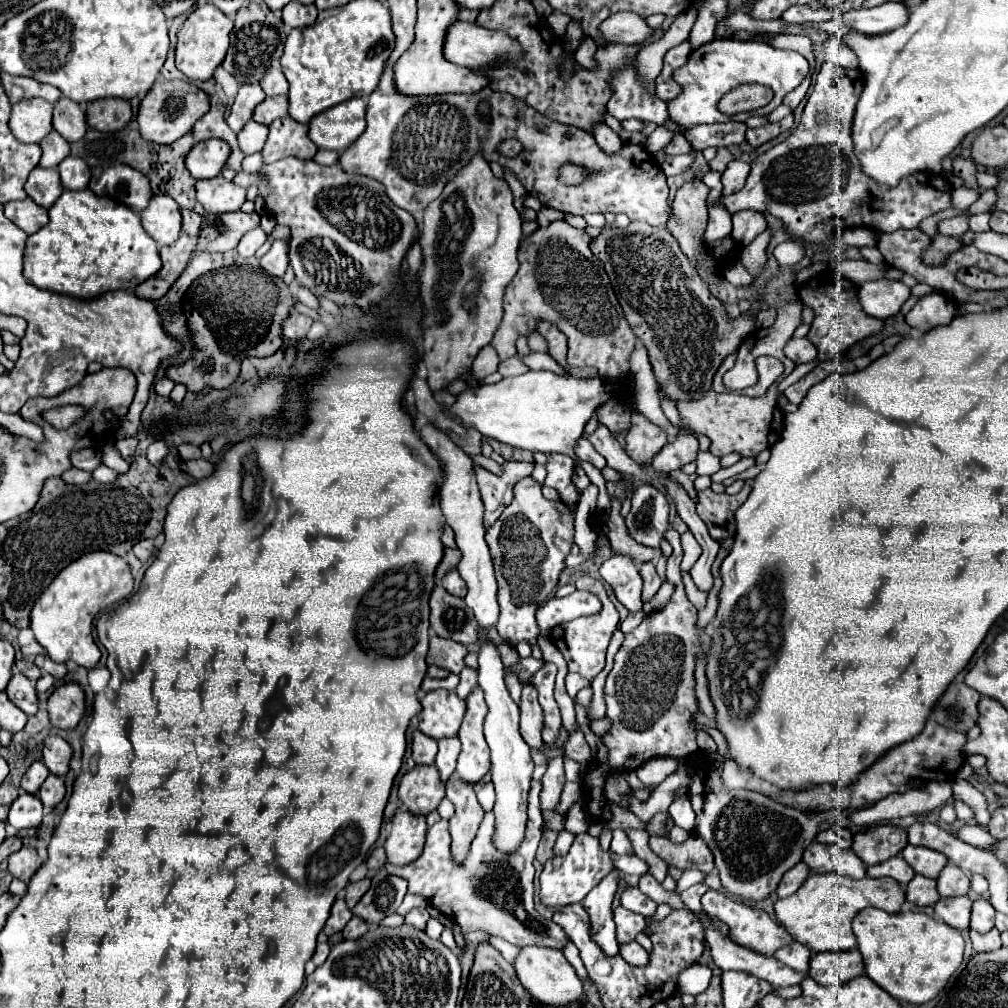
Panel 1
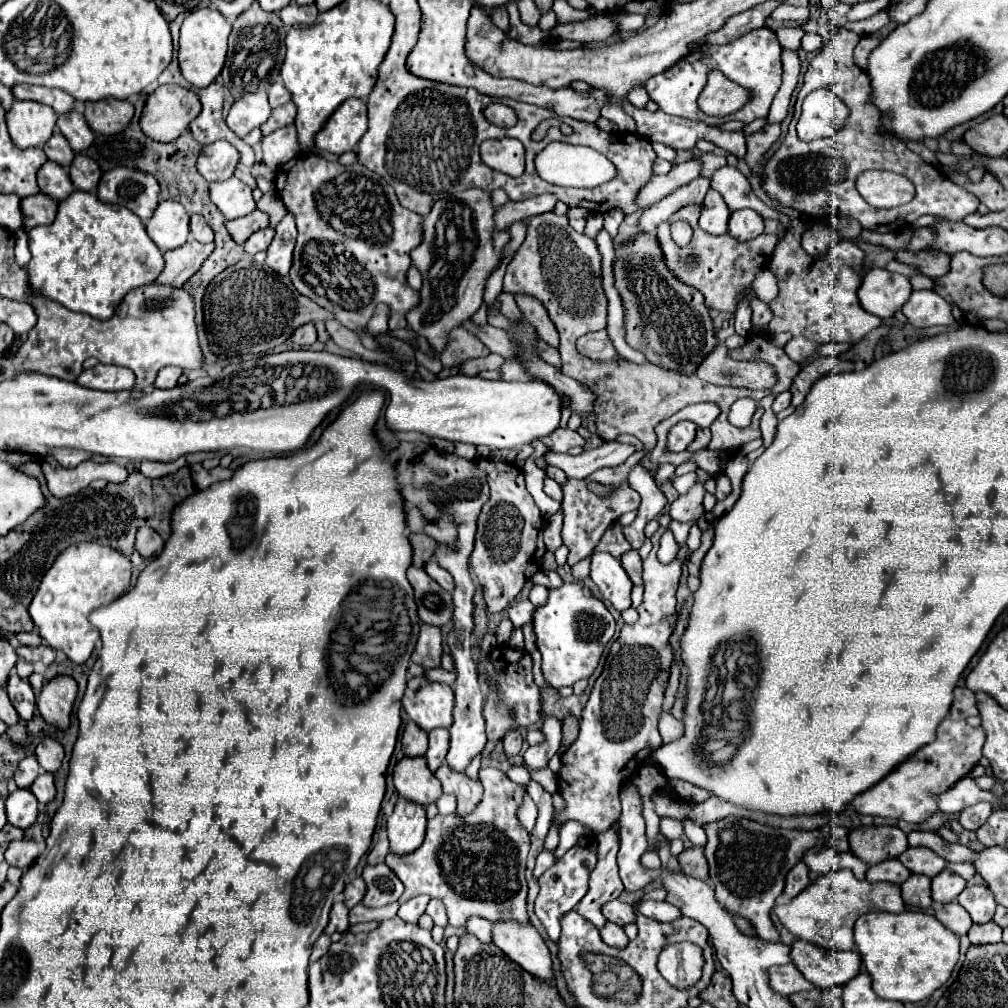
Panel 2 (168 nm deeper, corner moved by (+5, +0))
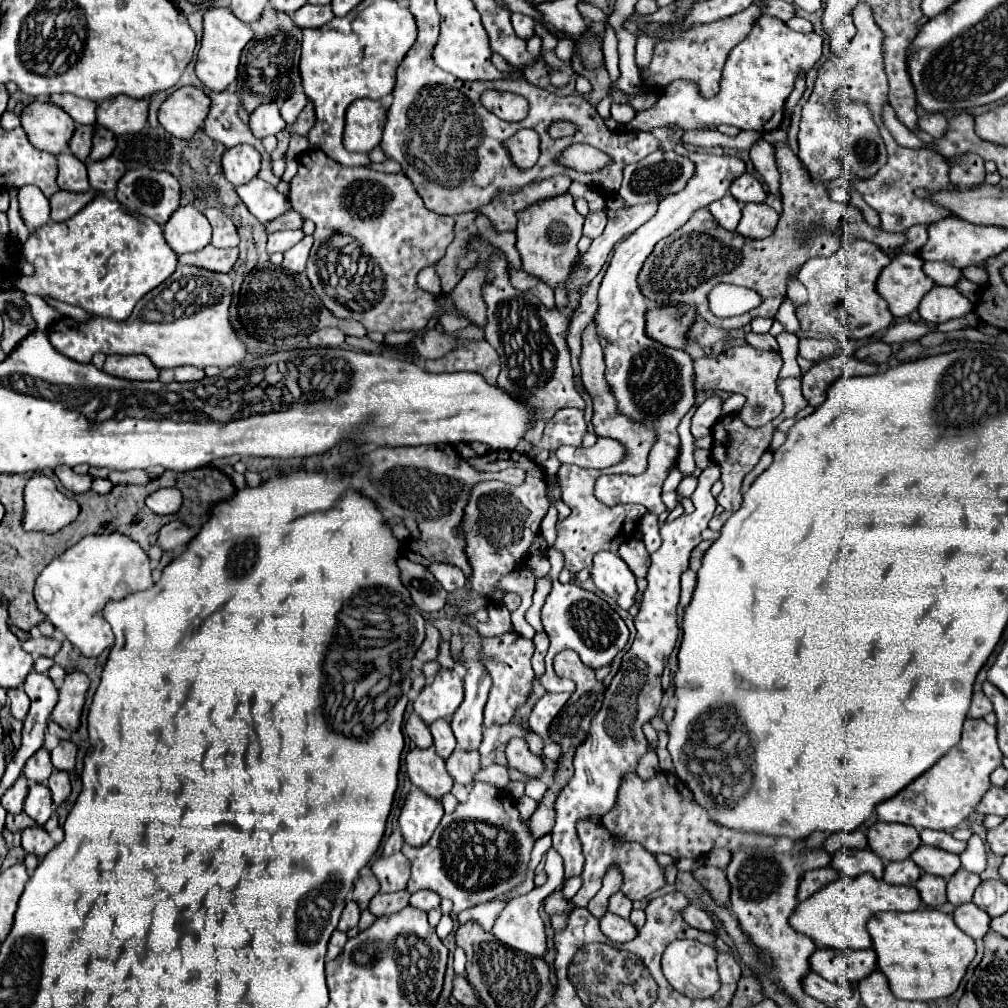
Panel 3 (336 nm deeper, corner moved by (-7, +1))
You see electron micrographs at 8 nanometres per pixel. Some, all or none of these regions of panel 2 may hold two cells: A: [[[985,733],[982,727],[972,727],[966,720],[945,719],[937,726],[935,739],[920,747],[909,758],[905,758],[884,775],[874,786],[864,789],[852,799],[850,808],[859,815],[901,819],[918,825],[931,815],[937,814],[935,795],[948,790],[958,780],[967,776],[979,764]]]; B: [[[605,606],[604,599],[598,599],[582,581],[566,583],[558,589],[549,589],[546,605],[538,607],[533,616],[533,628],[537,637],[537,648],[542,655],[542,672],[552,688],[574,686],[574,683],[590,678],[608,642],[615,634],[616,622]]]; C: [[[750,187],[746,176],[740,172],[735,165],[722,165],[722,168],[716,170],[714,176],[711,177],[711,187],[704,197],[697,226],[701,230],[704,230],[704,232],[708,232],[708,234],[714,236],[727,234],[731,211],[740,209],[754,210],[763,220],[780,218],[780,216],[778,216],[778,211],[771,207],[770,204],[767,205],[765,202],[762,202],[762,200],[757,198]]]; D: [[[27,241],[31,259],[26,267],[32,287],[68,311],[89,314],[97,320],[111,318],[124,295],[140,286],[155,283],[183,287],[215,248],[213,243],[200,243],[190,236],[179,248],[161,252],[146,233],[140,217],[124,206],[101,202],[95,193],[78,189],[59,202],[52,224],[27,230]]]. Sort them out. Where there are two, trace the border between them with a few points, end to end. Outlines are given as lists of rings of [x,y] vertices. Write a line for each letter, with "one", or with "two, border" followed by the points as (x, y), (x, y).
A: one
B: one
C: two, border (710, 187), (719, 193), (730, 211)
D: two, border (163, 252), (164, 264), (155, 278), (155, 282)

